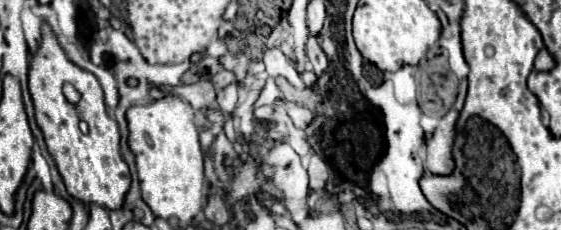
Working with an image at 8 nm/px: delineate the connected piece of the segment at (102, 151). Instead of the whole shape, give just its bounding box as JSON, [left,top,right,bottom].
[29,24,131,210]

